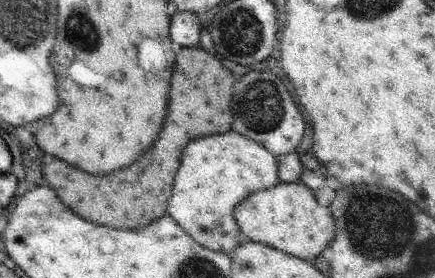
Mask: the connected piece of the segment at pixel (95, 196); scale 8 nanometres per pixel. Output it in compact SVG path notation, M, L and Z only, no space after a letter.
M199 47L183 49L177 55L169 93L169 115L161 131L163 135L159 135L157 143L131 167L107 177L93 177L67 167L67 163L61 163L59 159L44 165L46 185L55 191L61 203L91 223L109 225L115 229L145 229L147 225L161 219L166 214L166 205L179 169L177 157L181 157L185 145L189 141L223 134L232 129L233 116L229 101L237 78L223 65L222 58L217 56Z

